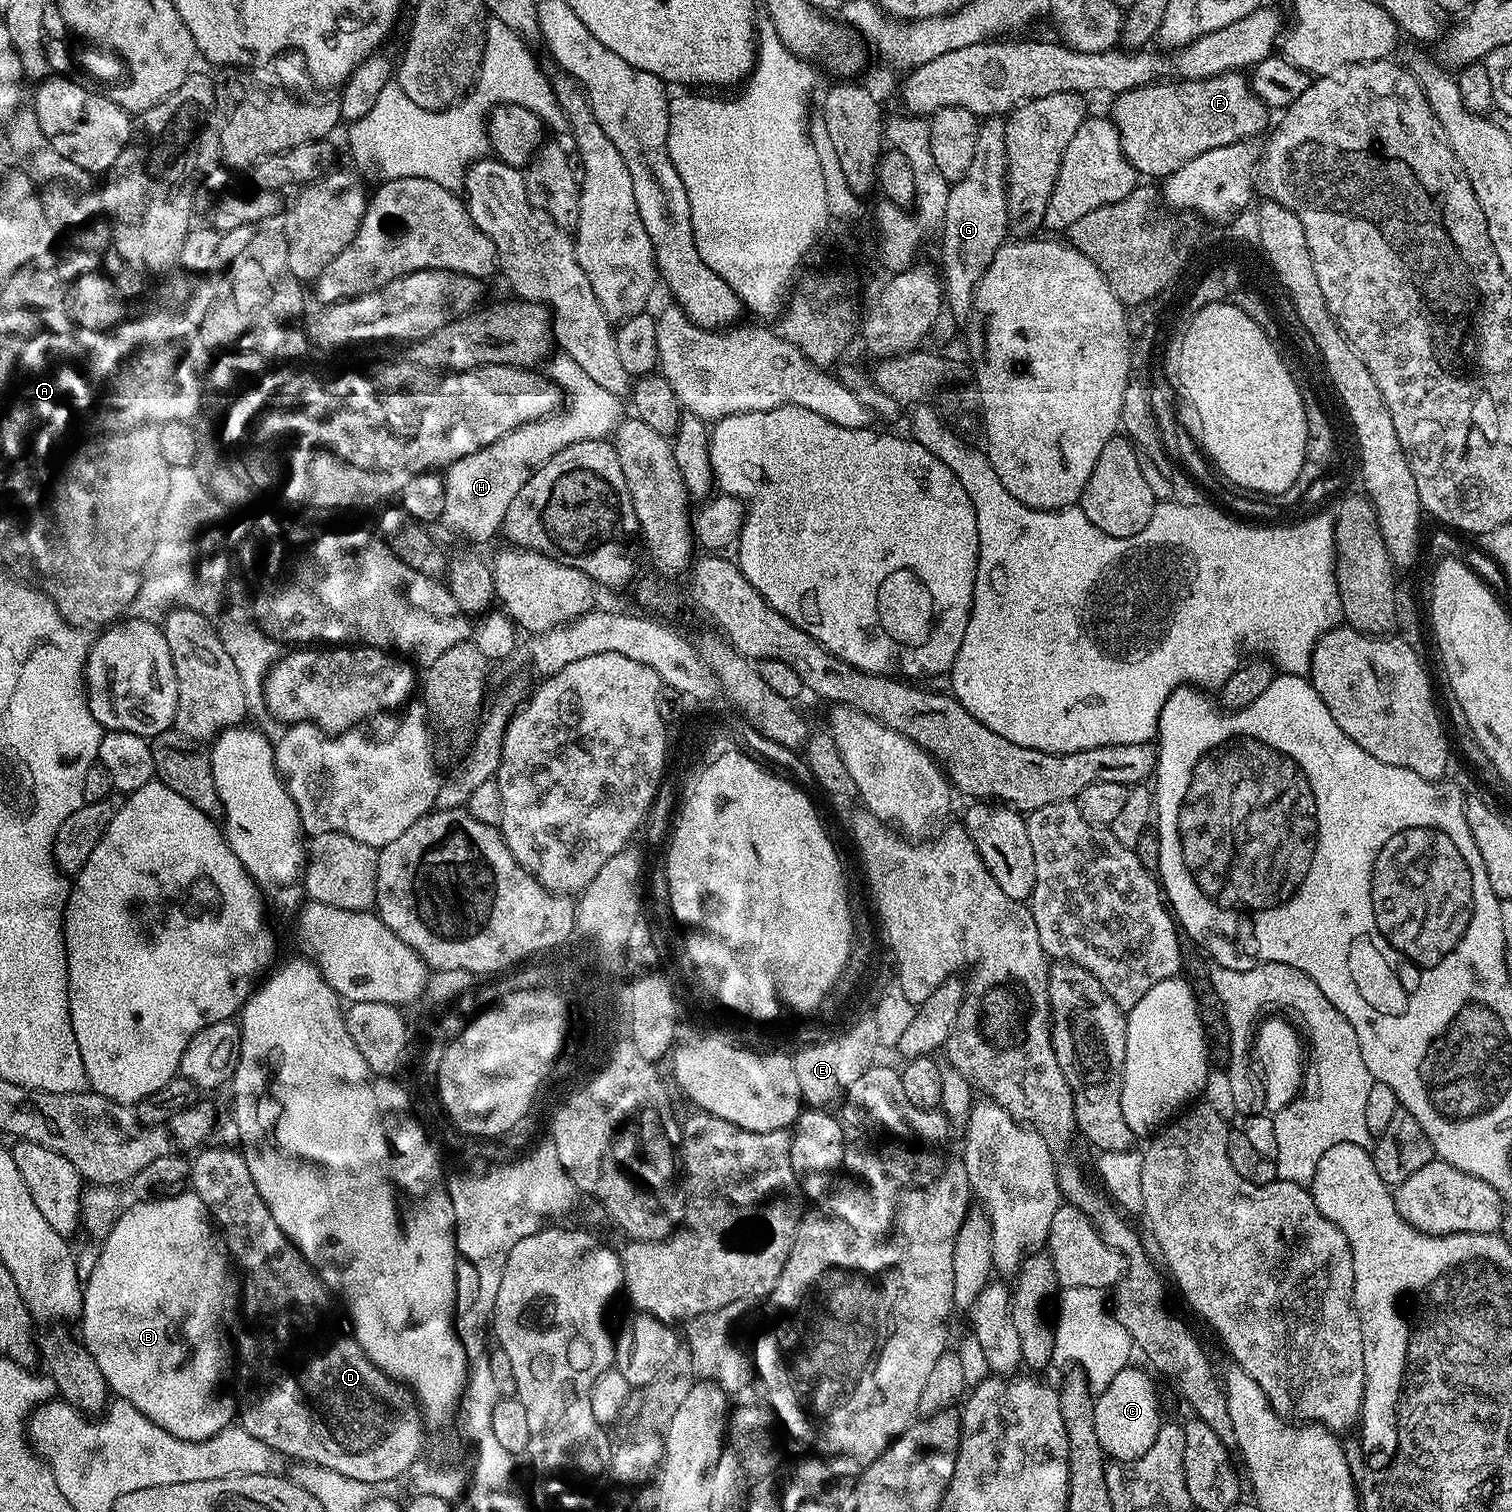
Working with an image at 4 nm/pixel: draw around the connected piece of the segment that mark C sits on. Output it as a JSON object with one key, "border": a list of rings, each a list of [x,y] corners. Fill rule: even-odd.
{"border":[[[1129,1366],[1118,1370],[1106,1386],[1106,1390],[1095,1397],[1094,1430],[1098,1430],[1098,1442],[1105,1457],[1116,1462],[1137,1460],[1154,1446],[1162,1423],[1160,1400],[1156,1397],[1156,1384],[1140,1368]]]}

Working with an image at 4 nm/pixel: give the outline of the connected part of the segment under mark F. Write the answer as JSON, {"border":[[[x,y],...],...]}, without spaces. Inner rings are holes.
{"border":[[[1243,71],[1223,72],[1201,80],[1177,79],[1175,82],[1143,84],[1140,88],[1119,93],[1113,100],[1116,101],[1110,111],[1112,125],[1118,130],[1126,158],[1141,177],[1169,176],[1190,162],[1190,158],[1198,158],[1198,154],[1206,154],[1206,150],[1214,150],[1214,146],[1230,146],[1239,140],[1252,140],[1264,127],[1269,127],[1270,109],[1253,94],[1249,77]]]}

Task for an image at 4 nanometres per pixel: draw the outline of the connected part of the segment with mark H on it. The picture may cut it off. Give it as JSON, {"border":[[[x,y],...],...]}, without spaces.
{"border":[[[556,354],[547,361],[546,367],[547,379],[562,390],[566,407],[542,420],[518,426],[498,438],[498,442],[449,464],[443,473],[446,506],[442,524],[450,531],[457,532],[464,539],[461,541],[469,545],[480,546],[476,544],[484,544],[498,536],[506,518],[506,510],[510,510],[510,502],[518,498],[518,490],[522,490],[533,472],[554,458],[558,450],[574,442],[608,440],[622,419],[621,397],[598,386],[598,382],[594,382],[594,378],[590,378],[590,374],[586,374],[586,370],[582,370],[574,358]]]}

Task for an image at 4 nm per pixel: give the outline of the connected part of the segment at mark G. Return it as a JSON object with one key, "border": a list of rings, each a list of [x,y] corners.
{"border":[[[988,118],[981,123],[974,162],[970,162],[970,170],[966,170],[964,177],[951,185],[945,229],[938,233],[940,260],[944,263],[942,279],[946,308],[957,318],[967,318],[971,314],[978,282],[1010,232],[1004,126],[1005,121],[1000,118]]]}

